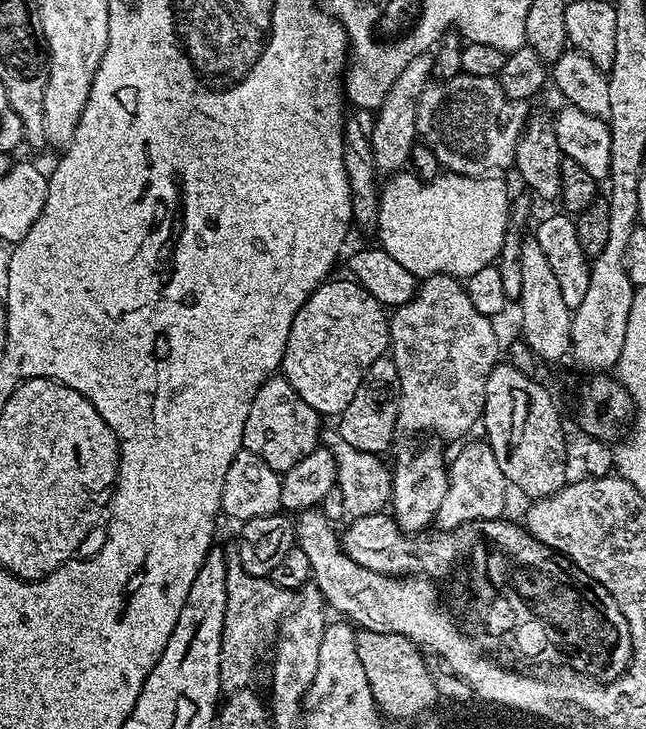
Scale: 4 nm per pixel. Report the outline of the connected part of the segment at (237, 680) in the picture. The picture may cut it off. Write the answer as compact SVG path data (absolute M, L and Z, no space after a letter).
M232 576L232 588L226 588L226 592L232 592L232 600L226 598L226 614L224 619L228 621L228 632L222 630L222 650L220 651L220 686L225 693L240 692L249 687L256 676L256 667L264 656L264 651L273 647L276 639L276 630L280 621L292 611L294 607L294 592L290 588L279 588L270 578L262 576Z

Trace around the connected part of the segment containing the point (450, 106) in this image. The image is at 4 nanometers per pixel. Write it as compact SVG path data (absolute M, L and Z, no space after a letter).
M459 72L447 83L429 82L422 90L421 97L417 100L416 135L422 141L423 147L429 148L434 158L438 158L441 169L456 172L459 176L484 178L489 174L496 174L492 172L499 168L513 167L516 144L526 127L525 121L520 121L516 108L517 105L502 90L497 77Z

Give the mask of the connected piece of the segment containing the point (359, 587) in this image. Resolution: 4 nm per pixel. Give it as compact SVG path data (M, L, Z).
M308 509L297 515L294 524L296 546L310 561L312 580L323 595L329 609L334 608L359 629L383 630L387 624L404 624L404 604L396 596L404 596L404 588L396 588L399 577L382 575L358 566L343 552L333 523L319 509Z

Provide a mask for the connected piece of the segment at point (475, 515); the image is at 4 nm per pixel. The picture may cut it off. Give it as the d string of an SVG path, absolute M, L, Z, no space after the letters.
M479 439L469 444L461 443L460 453L453 460L451 457L446 498L442 498L442 506L438 506L434 521L437 529L451 530L463 524L473 524L475 520L498 520L505 515L510 485L498 467L498 458L494 458L494 450L487 439Z

